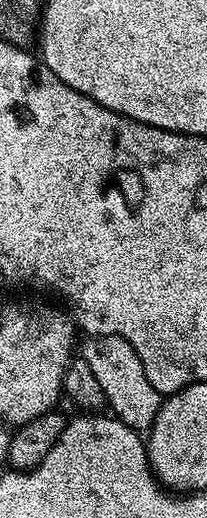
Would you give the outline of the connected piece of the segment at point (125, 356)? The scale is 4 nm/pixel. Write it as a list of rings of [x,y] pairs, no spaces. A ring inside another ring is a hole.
[[[97,335],[83,341],[85,343],[82,358],[86,365],[90,365],[98,385],[102,385],[107,410],[127,427],[133,427],[137,433],[147,432],[158,417],[162,397],[158,389],[150,385],[146,369],[142,369],[142,361],[138,353],[134,353],[134,345],[117,335]]]

